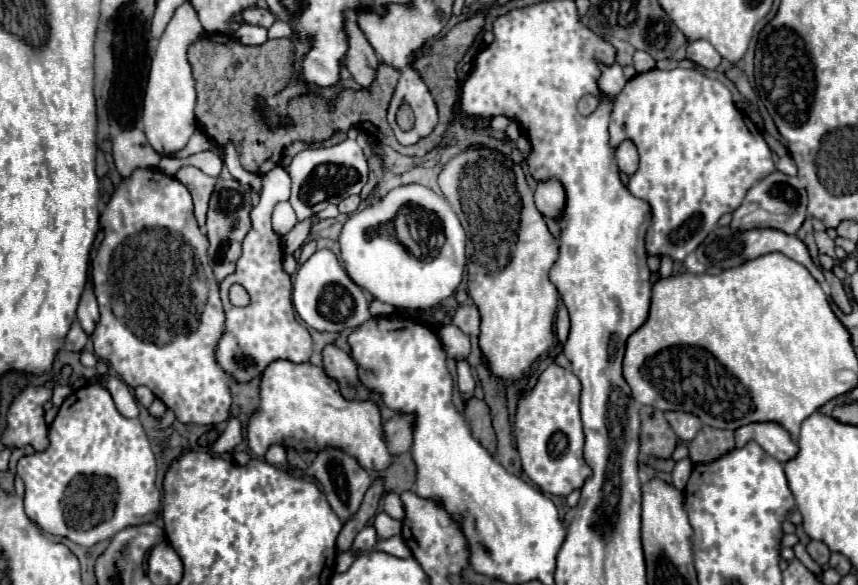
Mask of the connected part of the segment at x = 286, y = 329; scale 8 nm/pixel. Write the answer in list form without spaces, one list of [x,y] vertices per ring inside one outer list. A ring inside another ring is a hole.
[[[274,168],[262,176],[260,202],[250,212],[252,228],[242,242],[242,254],[236,262],[236,270],[220,282],[220,298],[226,312],[224,334],[216,346],[216,362],[230,376],[232,382],[250,382],[260,376],[274,360],[290,362],[308,362],[312,358],[310,334],[296,320],[292,308],[292,282],[290,276],[282,270],[282,248],[280,236],[272,230],[270,216],[278,202],[290,198],[292,178],[286,170]],[[232,284],[242,284],[250,294],[250,304],[236,308],[228,300],[228,288]]]

